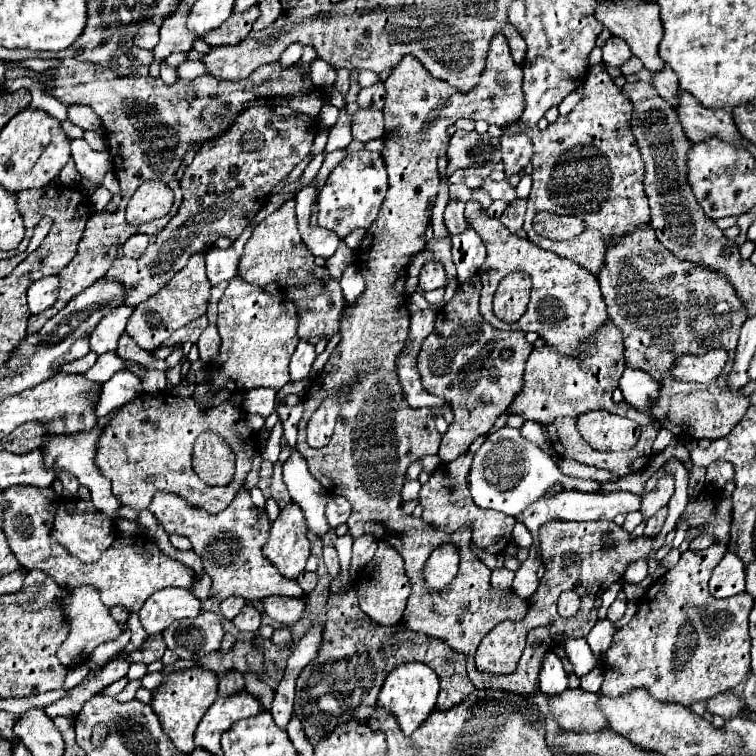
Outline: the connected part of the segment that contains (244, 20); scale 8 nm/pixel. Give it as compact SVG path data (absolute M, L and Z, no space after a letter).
M252 6L250 10L238 14L238 12L232 12L230 18L220 26L220 28L214 28L214 30L208 30L202 40L208 44L208 46L228 46L228 44L238 44L242 42L248 32L252 30L252 24L254 20L258 18L260 10L258 6Z

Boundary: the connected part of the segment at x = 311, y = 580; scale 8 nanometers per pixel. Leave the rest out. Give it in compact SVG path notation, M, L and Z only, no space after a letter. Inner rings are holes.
M302 572L302 574L298 576L298 584L302 586L304 596L306 596L306 594L310 594L310 592L314 590L316 582L318 582L318 574L316 574L316 572Z

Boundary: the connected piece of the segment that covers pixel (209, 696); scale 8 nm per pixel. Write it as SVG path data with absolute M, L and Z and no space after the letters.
M190 668L184 672L172 672L168 674L168 680L158 688L152 700L152 708L160 718L160 724L164 732L170 736L174 746L186 754L190 754L194 746L194 732L206 710L214 704L218 696L218 678L210 670L202 668Z

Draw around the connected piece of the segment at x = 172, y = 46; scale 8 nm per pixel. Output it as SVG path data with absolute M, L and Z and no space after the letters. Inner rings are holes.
M182 6L182 10L176 10L170 18L164 20L160 28L160 42L154 48L156 62L149 67L149 75L158 78L160 60L168 58L172 52L188 52L192 48L192 42L196 40L194 34L186 28L186 18L190 14L192 6Z

